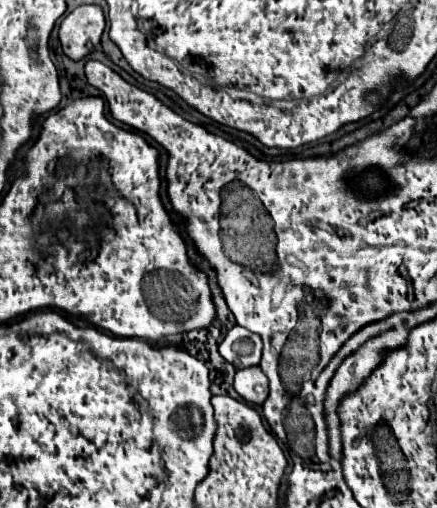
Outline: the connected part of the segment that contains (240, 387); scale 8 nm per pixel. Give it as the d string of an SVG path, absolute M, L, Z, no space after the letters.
M253 365L253 367L247 367L247 369L239 369L237 375L235 375L235 391L247 403L261 405L267 399L267 395L269 395L267 377L261 371L261 367Z

